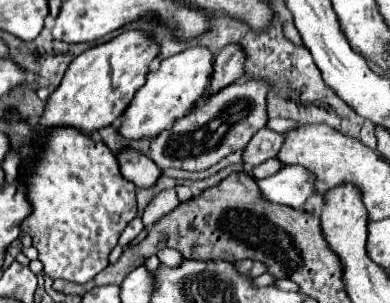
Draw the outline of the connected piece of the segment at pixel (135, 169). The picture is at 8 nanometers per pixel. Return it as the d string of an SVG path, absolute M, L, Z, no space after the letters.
M124 150L120 154L118 164L122 176L132 184L136 184L138 188L152 188L162 174L162 170L148 156L136 150Z

